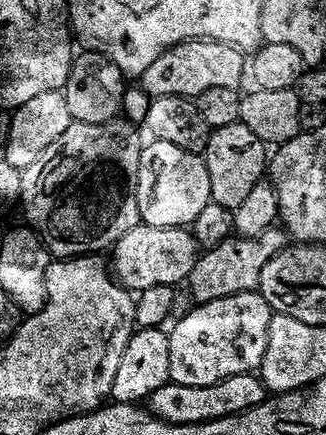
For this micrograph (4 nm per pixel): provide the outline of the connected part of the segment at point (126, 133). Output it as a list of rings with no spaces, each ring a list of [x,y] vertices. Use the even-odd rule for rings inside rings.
[[[117,116],[111,122],[86,124],[74,122],[34,164],[24,169],[19,205],[24,206],[27,225],[39,234],[53,259],[92,256],[96,250],[107,251],[130,228],[141,225],[136,203],[136,177],[142,149],[141,131],[133,123]]]

